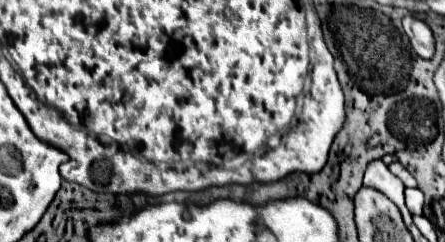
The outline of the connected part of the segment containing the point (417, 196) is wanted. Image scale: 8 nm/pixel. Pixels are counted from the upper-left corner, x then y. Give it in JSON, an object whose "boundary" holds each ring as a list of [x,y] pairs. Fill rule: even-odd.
{"boundary":[[[405,189],[405,201],[411,215],[423,215],[423,193],[419,189]]]}

